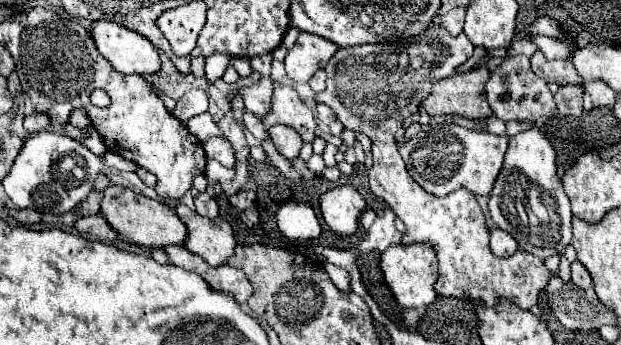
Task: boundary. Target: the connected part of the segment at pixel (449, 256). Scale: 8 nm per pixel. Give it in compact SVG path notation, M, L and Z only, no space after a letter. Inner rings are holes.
M434 22L428 30L412 36L408 44L410 46L394 46L394 42L388 42L338 48L324 66L326 90L316 94L316 102L328 104L344 128L362 132L372 140L374 162L368 170L370 190L406 224L408 230L403 233L402 244L408 246L418 240L434 248L440 268L436 282L440 296L482 300L488 306L494 306L498 296L504 296L516 306L522 306L522 310L530 310L552 276L544 262L524 250L504 258L492 254L488 246L490 232L474 194L468 190L456 190L444 198L436 198L422 190L406 172L394 140L396 130L402 128L402 120L420 110L420 102L426 98L432 84L452 76L456 68L472 56L474 46L466 34L450 36L448 30Z

